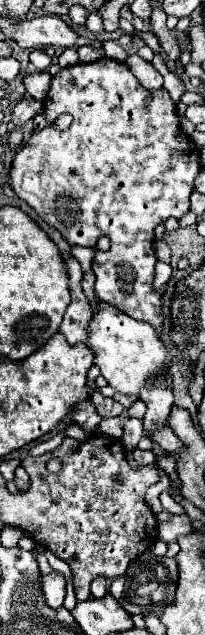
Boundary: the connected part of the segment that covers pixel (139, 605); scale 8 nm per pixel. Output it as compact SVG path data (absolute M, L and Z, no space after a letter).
M144 553L136 561L132 561L132 565L128 565L126 575L114 579L114 583L110 585L110 593L130 615L154 613L156 617L160 617L164 607L168 607L174 601L176 583L178 583L178 563L174 559Z

